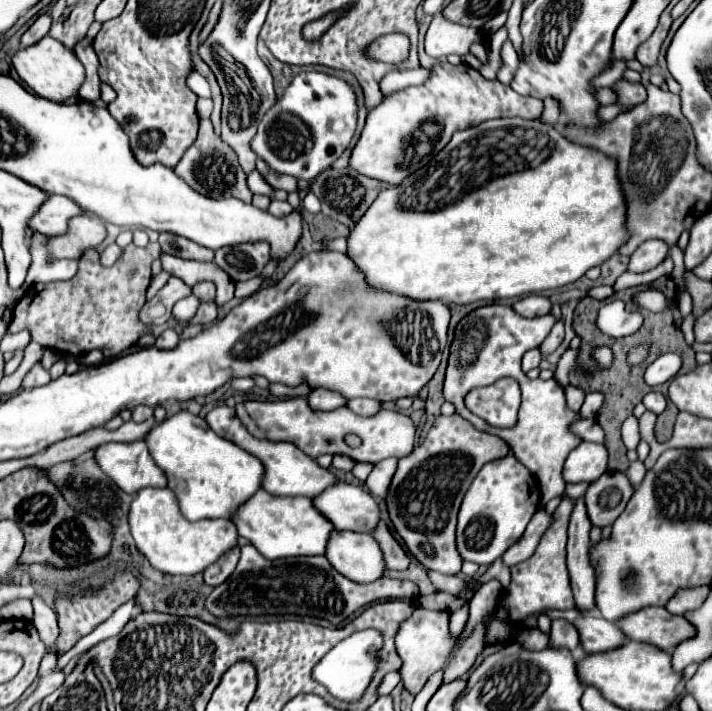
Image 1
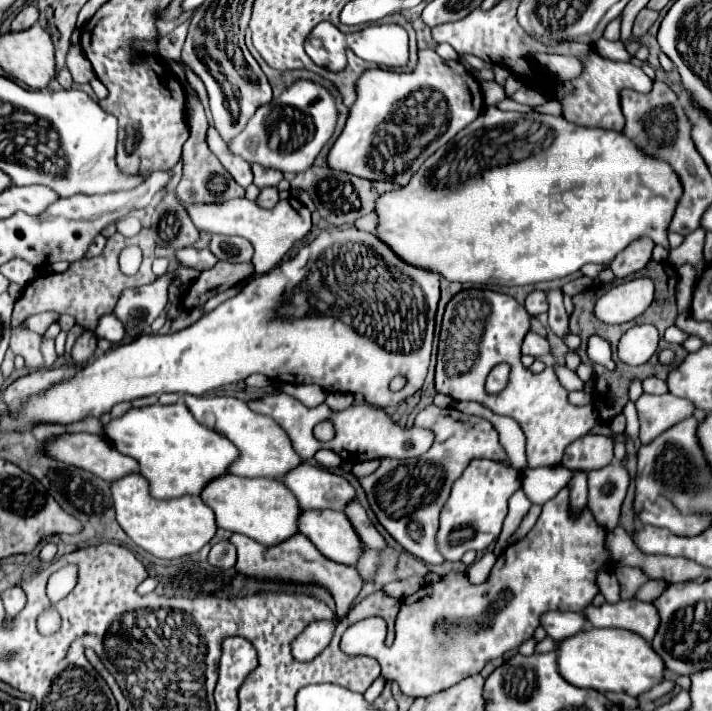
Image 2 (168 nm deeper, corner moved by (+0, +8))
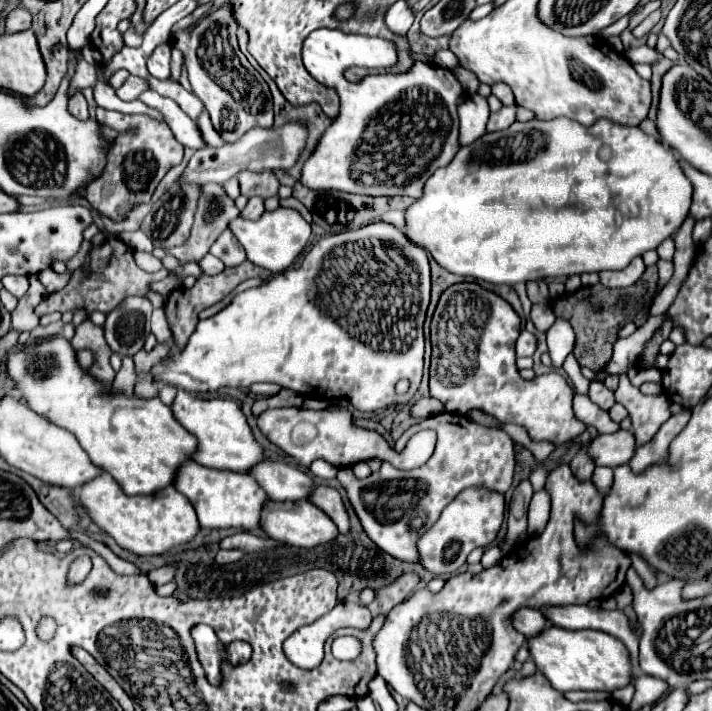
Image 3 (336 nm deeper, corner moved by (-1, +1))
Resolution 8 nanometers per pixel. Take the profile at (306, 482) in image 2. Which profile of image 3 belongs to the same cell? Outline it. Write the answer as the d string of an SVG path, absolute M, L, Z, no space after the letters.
M262 461L252 469L252 475L264 487L272 501L300 501L310 499L314 491L314 481L300 469L276 463L276 461Z

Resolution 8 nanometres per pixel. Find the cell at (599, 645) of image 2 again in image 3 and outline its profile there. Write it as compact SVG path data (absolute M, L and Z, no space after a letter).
M552 627L544 637L528 639L530 657L534 659L536 667L548 677L554 689L566 691L606 691L612 693L622 689L634 681L632 661L626 645L600 631L568 631L562 627Z

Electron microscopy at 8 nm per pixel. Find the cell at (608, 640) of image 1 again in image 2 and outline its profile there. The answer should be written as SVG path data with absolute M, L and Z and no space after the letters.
M551 612L551 614L543 614L543 618L539 618L539 626L545 628L549 638L555 640L563 640L569 638L573 634L577 634L579 630L583 630L585 626L585 618L575 612Z

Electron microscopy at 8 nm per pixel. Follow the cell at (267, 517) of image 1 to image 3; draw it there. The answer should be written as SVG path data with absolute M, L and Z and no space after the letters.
M194 461L180 469L180 477L176 477L176 489L190 499L204 529L260 529L260 511L270 501L266 491L250 473L216 473L216 469L208 469Z

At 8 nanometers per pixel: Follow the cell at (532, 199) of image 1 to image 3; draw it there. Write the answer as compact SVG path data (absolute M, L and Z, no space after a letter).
M564 117L552 119L552 121L532 119L528 123L516 121L504 131L486 133L472 145L460 147L460 151L454 155L454 159L446 167L440 167L434 171L434 175L424 185L422 197L406 211L404 235L414 245L426 249L436 259L436 263L444 267L448 273L482 279L494 285L516 285L516 283L526 283L536 279L570 277L570 275L580 275L590 271L600 273L604 269L624 269L634 257L650 249L656 249L664 239L676 233L676 229L682 225L682 221L688 215L690 201L692 201L692 185L688 177L682 173L674 151L662 145L660 141L656 141L654 137L642 133L638 127L620 127L620 125L612 125L612 121L600 121L592 127L584 127Z

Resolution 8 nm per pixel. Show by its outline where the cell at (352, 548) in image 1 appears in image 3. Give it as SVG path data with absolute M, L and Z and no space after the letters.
M270 501L268 509L264 509L262 525L264 525L262 531L268 537L274 537L278 541L284 541L294 547L304 547L304 549L314 549L314 547L318 547L322 543L330 543L338 537L338 527L332 523L332 519L322 509L312 505L310 501L294 501L288 505Z

